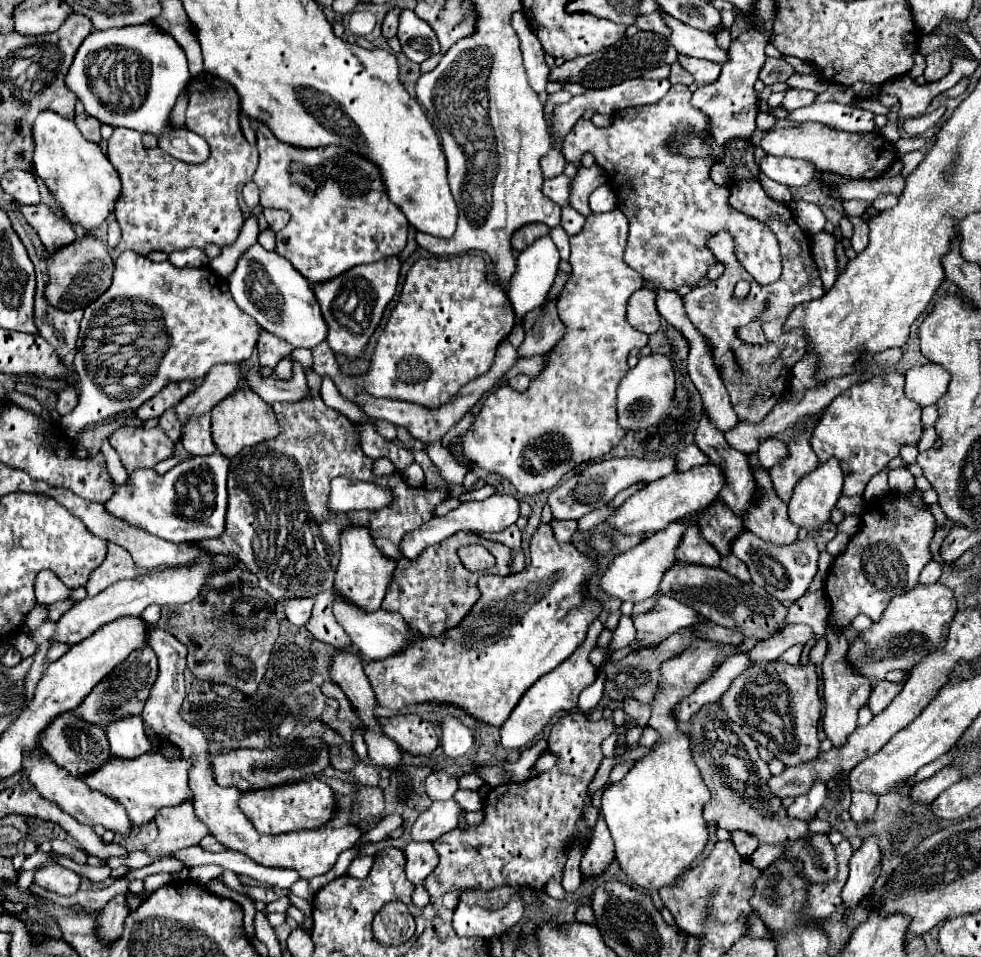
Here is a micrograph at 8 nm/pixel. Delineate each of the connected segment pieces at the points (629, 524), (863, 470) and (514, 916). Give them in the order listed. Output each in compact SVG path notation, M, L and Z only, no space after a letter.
M708 462L704 466L696 466L686 472L672 472L656 482L650 482L646 488L630 496L616 512L608 518L612 526L622 530L624 534L654 534L662 528L666 528L670 522L676 522L684 518L686 514L700 512L708 506L712 506L718 500L720 490L724 488L724 472Z
M898 372L874 376L868 382L854 384L824 410L812 434L812 450L820 464L830 458L840 462L844 472L844 496L862 496L870 478L884 470L888 462L900 454L902 446L918 444L922 434L922 406L906 398L904 384L904 374Z
M514 896L512 902L500 910L488 910L460 902L454 910L454 930L458 936L478 936L490 940L492 936L502 936L512 930L522 918L522 908L524 906L518 896Z

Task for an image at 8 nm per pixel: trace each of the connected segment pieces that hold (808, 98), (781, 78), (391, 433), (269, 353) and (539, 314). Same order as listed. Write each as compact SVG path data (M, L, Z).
M792 88L792 90L786 92L786 98L784 98L782 106L786 110L796 110L796 108L802 108L802 106L812 104L814 98L816 98L816 94L810 92L810 90L796 90L796 88Z
M768 58L764 68L760 70L760 80L766 84L766 86L772 86L776 82L786 82L790 76L794 74L794 68L784 62L784 60L774 60L774 58Z
M374 419L372 424L378 426L378 432L386 438L386 440L394 440L397 437L397 429L394 424L386 420Z
M260 330L260 338L258 338L258 358L260 358L260 366L262 368L270 368L274 370L276 364L284 358L290 358L292 354L292 346L276 336L272 336L266 330Z
M550 300L544 308L528 312L522 320L522 326L526 330L526 340L520 346L518 354L524 358L546 354L566 334L566 326L556 312L556 300Z

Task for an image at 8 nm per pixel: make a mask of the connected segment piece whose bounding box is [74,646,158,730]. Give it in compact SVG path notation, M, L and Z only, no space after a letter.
M144 646L144 650L134 650L124 662L120 662L120 666L116 666L116 670L112 670L112 674L108 674L108 678L104 678L104 682L92 688L92 694L88 694L88 698L84 698L84 702L74 710L76 718L84 718L84 722L92 722L94 726L102 726L102 730L106 730L112 718L140 714L156 680L156 670L158 666L152 648Z

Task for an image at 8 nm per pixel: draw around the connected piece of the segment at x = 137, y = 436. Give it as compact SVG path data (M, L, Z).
M122 426L112 432L110 444L120 454L128 474L140 468L154 468L158 462L174 456L174 444L160 426L152 430Z

